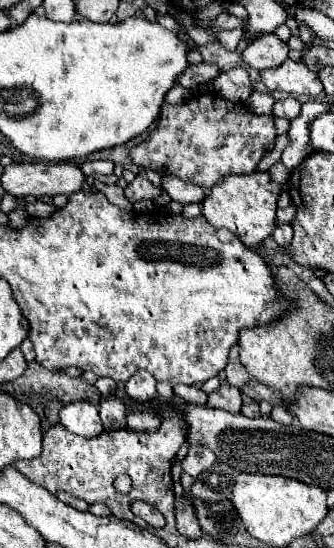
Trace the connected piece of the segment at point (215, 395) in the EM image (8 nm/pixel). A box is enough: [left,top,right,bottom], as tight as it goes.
[208,383,242,413]

